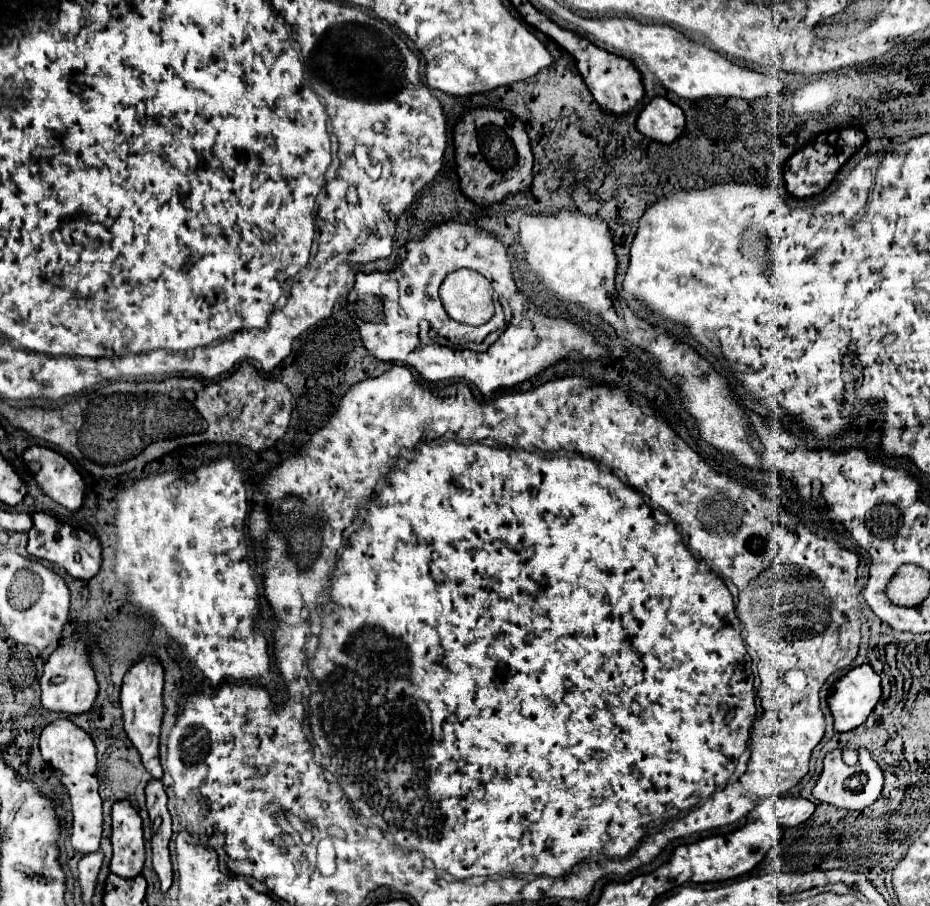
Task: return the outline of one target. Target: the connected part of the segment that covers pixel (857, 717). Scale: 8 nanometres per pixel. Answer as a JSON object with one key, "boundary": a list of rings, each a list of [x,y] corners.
{"boundary":[[[869,664],[857,666],[857,668],[849,670],[845,676],[841,676],[835,682],[833,694],[829,696],[829,708],[835,718],[835,730],[849,732],[849,730],[861,726],[867,720],[867,716],[871,714],[871,710],[875,708],[875,704],[879,702],[879,696],[881,696],[881,680]]]}

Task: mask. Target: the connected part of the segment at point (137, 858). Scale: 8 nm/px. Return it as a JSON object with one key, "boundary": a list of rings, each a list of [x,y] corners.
{"boundary":[[[117,800],[113,804],[111,818],[113,818],[111,872],[123,878],[139,876],[145,862],[141,818],[129,800]]]}

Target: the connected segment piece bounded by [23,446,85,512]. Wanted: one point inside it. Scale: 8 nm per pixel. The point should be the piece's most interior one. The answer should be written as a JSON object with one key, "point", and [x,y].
{"point":[57,477]}

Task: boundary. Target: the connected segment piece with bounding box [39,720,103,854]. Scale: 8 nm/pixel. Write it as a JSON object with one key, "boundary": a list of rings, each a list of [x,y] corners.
{"boundary":[[[55,720],[43,732],[39,740],[43,760],[55,768],[55,776],[65,786],[71,798],[73,812],[73,834],[71,846],[75,852],[91,854],[99,850],[101,832],[103,832],[103,816],[101,816],[101,798],[99,798],[99,782],[97,782],[97,758],[95,744],[87,732],[77,728],[71,720]]]}

